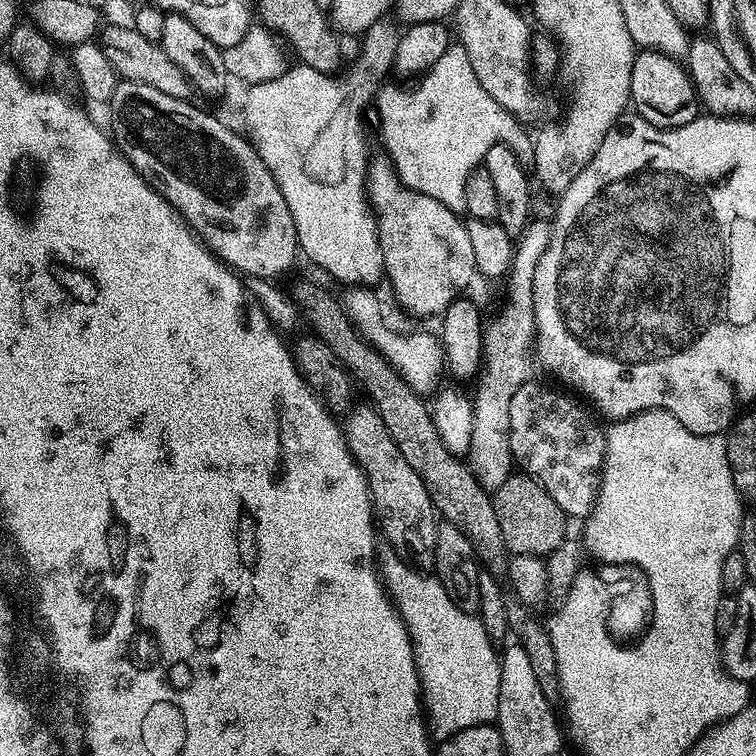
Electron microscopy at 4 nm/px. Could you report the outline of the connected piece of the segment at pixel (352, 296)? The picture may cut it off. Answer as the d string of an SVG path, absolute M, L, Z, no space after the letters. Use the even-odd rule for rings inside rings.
M352 286L342 296L342 303L345 312L352 320L352 325L357 332L377 348L389 364L396 369L398 375L410 385L415 392L421 394L432 394L441 387L440 375L445 375L444 347L440 345L439 335L432 332L399 332L396 328L388 325L384 317L384 304L375 296L373 289L368 286ZM429 392L429 393L428 393Z

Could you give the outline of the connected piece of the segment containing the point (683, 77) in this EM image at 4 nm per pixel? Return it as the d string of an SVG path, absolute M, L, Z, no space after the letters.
M647 50L637 55L632 67L630 104L635 115L646 118L646 122L659 128L686 126L686 122L694 122L702 112L702 105L696 99L696 88L692 84L688 68L681 61L666 54Z

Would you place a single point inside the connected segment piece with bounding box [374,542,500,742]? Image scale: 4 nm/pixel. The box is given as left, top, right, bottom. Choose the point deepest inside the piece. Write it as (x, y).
(456, 694)

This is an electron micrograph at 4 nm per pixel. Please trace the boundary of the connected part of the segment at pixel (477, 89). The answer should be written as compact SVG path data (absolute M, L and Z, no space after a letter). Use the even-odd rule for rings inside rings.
M458 42L449 43L446 54L442 54L442 58L438 58L438 62L434 62L434 66L429 70L429 72L426 75L423 75L421 80L416 83L418 84L414 85L413 88L388 88L389 86L384 86L381 87L380 91L377 92L374 97L374 107L376 106L376 110L380 114L380 130L384 134L385 144L388 146L388 148L386 148L387 155L395 160L396 172L400 175L400 181L404 183L404 185L408 188L414 189L415 192L421 192L430 198L434 198L438 202L442 202L442 206L452 209L452 211L457 214L463 213L465 211L464 195L466 194L466 182L468 181L469 174L473 169L479 168L483 165L484 159L486 158L486 150L490 150L490 146L504 144L510 150L514 150L518 154L525 154L524 152L532 154L536 151L536 141L533 133L531 131L528 133L527 130L524 129L514 117L512 117L515 115L513 115L509 109L503 108L501 104L494 102L494 98L490 98L490 94L486 94L482 82L478 82L478 77L474 75L474 66L470 66L470 54L466 54L466 50ZM408 108L434 108L434 110L436 110L436 108L438 108L438 110L444 108L442 114L446 114L446 116L438 118L438 120L444 120L444 122L442 122L442 128L436 128L436 122L432 122L432 116L428 116L428 112L426 112L426 116L424 116L422 122L410 122L408 118L414 118L414 116L408 116L408 114L410 114ZM412 124L418 124L418 126L424 124L424 126L430 126L430 128L418 128L418 130L414 130L414 128L406 128L406 126L412 126Z

